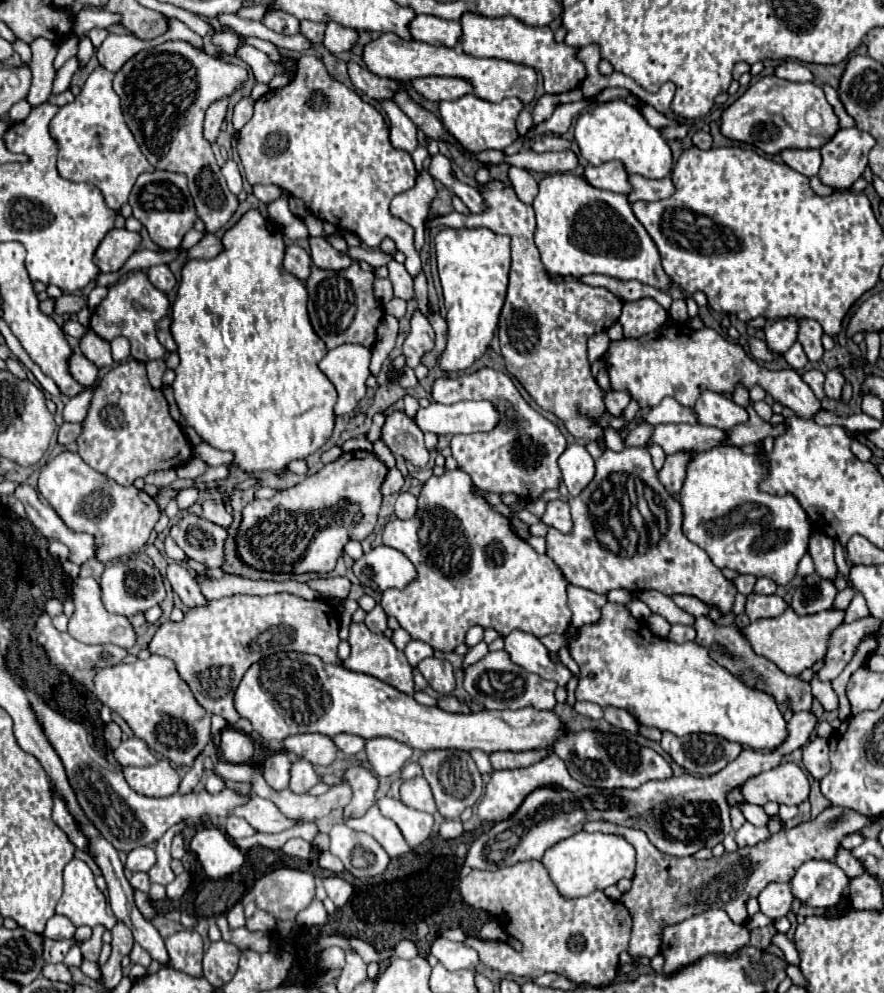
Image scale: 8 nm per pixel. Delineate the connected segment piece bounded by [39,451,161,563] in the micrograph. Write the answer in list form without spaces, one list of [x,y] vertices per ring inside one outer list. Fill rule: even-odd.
[[[69,451],[57,455],[45,465],[39,477],[39,493],[51,503],[51,507],[55,507],[55,511],[59,511],[59,517],[65,523],[79,523],[83,531],[99,535],[101,563],[137,553],[147,543],[149,533],[161,517],[157,501],[145,491],[139,491],[133,485],[121,487],[113,479],[107,479],[91,469],[77,453]]]

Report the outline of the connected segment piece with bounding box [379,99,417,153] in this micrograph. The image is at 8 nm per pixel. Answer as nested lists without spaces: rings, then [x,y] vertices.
[[[383,99],[383,101],[379,101],[379,105],[391,121],[391,143],[395,147],[403,149],[403,151],[413,153],[415,147],[417,147],[417,127],[415,127],[415,123],[391,99]]]

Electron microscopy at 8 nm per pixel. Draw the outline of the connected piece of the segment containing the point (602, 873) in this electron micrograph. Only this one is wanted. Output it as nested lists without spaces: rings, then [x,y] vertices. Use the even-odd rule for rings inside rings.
[[[579,831],[555,845],[551,845],[541,863],[545,865],[551,881],[559,889],[561,897],[577,899],[585,897],[597,889],[605,889],[615,885],[619,879],[631,879],[635,871],[635,849],[621,835],[605,835],[605,833],[587,833]]]

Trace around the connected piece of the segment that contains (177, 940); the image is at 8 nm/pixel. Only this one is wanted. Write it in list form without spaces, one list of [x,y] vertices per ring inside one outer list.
[[[183,929],[165,941],[171,967],[177,971],[185,971],[191,977],[203,977],[201,959],[203,959],[203,941],[195,929]]]

